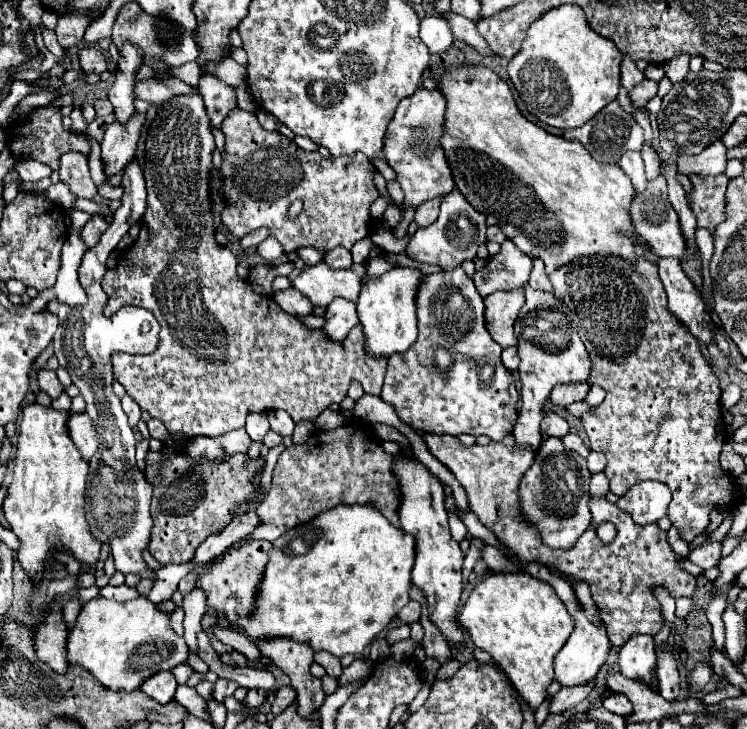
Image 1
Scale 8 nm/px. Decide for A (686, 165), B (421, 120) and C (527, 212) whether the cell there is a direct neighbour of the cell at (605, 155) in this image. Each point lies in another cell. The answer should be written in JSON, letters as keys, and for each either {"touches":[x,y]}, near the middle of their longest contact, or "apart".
{"A":"apart","B":"apart","C":{"touches":[587,151]}}

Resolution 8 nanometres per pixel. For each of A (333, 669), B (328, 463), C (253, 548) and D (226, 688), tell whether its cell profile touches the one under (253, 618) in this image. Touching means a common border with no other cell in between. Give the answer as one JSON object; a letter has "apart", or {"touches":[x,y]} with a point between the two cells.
{"A":{"touches":[328,653]},"B":{"touches":[338,506]},"C":{"touches":[254,595]},"D":"apart"}

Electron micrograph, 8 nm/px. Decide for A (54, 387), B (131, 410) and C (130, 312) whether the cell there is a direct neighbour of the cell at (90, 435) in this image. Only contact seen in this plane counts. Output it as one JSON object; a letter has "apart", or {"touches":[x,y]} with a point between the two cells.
{"A":"apart","B":"apart","C":{"touches":[97,434]}}

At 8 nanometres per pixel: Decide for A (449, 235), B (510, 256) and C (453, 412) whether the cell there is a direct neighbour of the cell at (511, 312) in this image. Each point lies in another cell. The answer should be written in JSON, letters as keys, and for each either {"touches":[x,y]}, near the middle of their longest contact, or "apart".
{"A":"apart","B":{"touches":[502,290]},"C":{"touches":[486,326]}}

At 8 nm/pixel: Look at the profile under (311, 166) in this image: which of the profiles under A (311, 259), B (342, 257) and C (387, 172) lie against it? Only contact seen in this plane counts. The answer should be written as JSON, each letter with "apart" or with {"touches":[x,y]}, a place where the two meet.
{"A":{"touches":[312,247]},"B":{"touches":[338,246]},"C":{"touches":[373,164]}}

